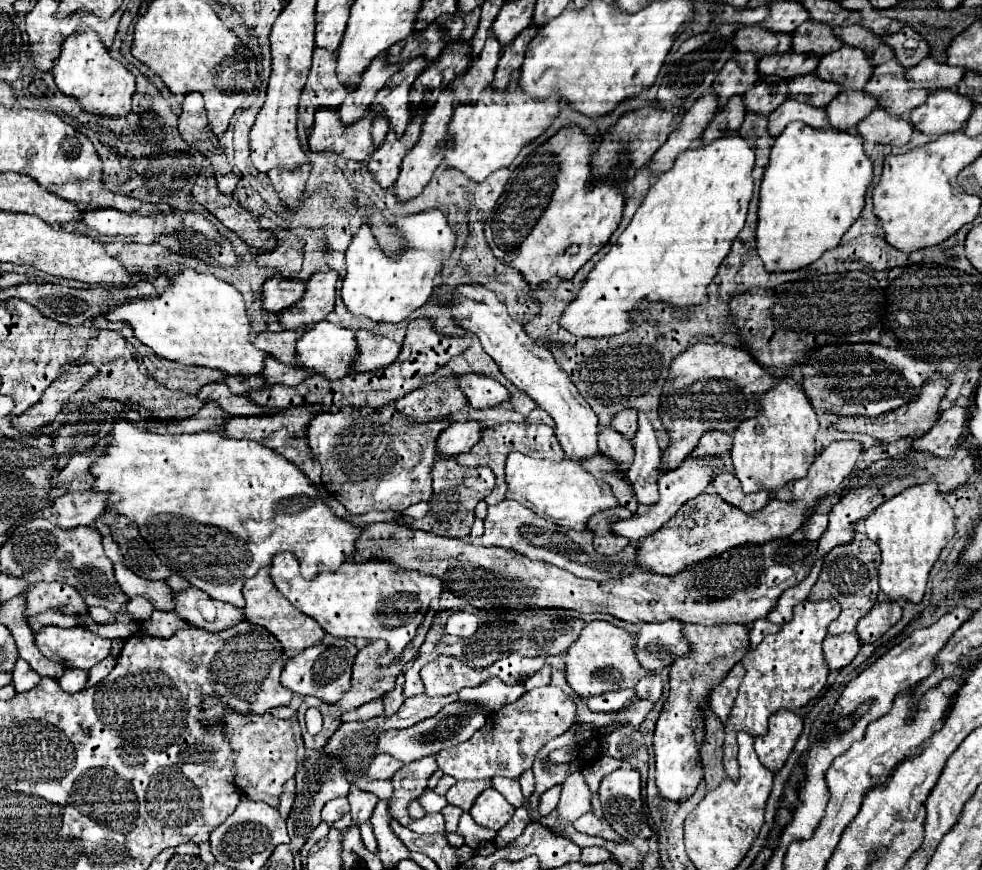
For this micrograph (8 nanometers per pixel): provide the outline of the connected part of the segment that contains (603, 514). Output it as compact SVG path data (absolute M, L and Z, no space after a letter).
M625 507L600 511L600 513L596 513L596 515L588 521L588 529L592 529L594 535L606 535L606 533L610 533L610 525L612 525L612 521L616 521L616 519L630 518L632 515L633 514Z

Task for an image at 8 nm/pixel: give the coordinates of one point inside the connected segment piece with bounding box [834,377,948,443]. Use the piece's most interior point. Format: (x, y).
(912, 420)

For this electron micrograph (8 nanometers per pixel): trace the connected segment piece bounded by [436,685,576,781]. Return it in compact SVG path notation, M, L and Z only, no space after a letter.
M546 685L542 689L526 691L518 701L490 713L486 725L478 729L472 739L436 753L436 763L446 775L452 775L458 781L492 779L498 775L518 781L522 771L532 767L536 753L550 739L566 733L574 725L574 715L576 705L562 689Z

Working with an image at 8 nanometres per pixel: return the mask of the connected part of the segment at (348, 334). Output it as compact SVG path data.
M316 323L312 325L296 343L296 355L298 355L298 367L304 367L312 373L320 373L326 379L340 379L350 371L352 359L358 355L356 351L356 333L350 329L340 329L334 323Z

